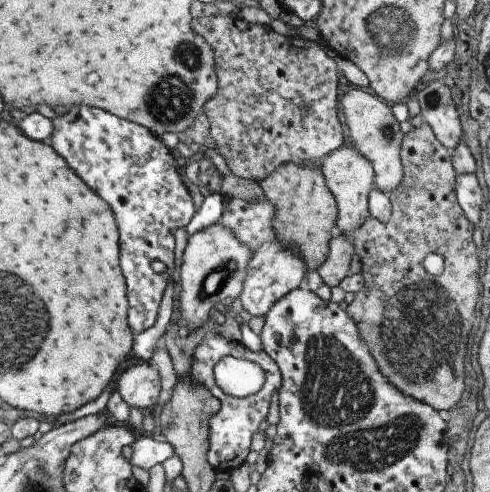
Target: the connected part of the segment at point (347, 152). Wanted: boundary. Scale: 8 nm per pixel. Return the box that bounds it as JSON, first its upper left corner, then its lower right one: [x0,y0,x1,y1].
[319,145,374,235]

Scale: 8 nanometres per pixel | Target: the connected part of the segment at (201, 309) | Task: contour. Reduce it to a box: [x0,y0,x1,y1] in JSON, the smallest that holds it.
[177,222,251,334]

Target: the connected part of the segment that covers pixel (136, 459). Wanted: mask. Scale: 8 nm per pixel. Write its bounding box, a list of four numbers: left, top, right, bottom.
[130,434,173,470]

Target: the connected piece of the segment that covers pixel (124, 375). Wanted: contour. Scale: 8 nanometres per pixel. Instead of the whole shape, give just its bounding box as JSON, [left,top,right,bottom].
[115,361,161,411]

